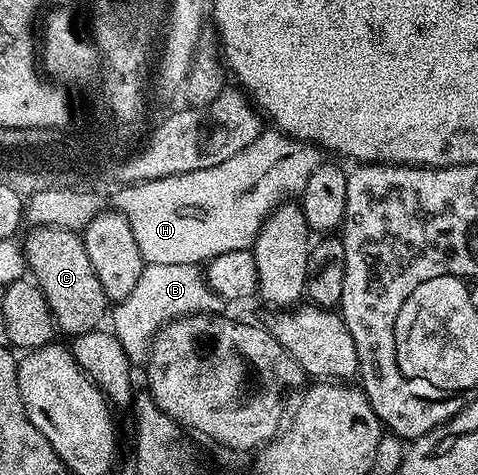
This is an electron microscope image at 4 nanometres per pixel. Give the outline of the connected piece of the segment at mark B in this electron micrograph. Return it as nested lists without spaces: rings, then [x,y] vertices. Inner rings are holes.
[[[145,264],[130,295],[117,302],[110,313],[110,329],[123,347],[131,364],[143,364],[149,357],[153,336],[164,325],[178,317],[194,313],[223,314],[228,303],[212,292],[203,270],[194,264]]]

